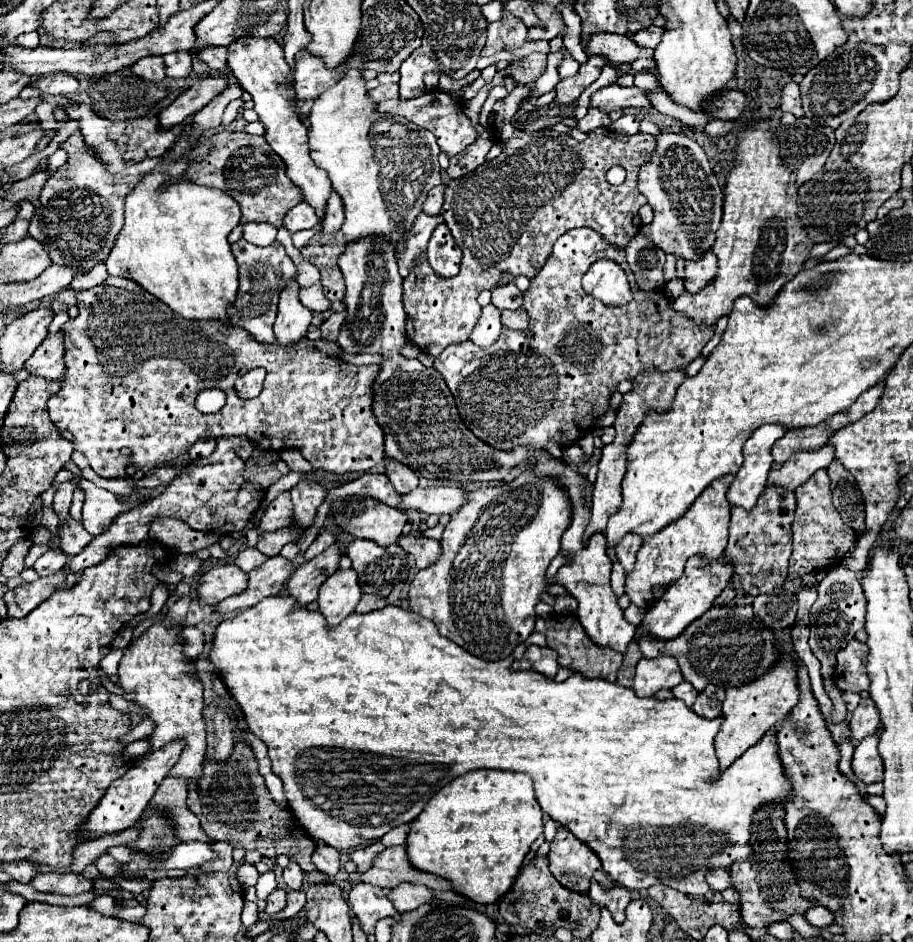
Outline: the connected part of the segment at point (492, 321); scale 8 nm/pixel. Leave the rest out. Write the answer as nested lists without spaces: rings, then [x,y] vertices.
[[[490,303],[486,307],[482,307],[482,315],[470,335],[470,341],[474,341],[480,347],[490,347],[498,335],[500,335],[500,311]]]

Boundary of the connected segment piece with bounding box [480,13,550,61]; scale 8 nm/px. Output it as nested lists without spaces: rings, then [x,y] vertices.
[[[504,13],[504,17],[496,23],[490,23],[488,27],[488,39],[486,39],[486,47],[481,51],[481,56],[489,56],[502,49],[508,49],[514,53],[512,61],[522,61],[526,55],[534,53],[534,51],[542,51],[542,53],[550,53],[550,45],[548,41],[530,41],[526,37],[526,29],[524,23],[520,23],[520,19]]]

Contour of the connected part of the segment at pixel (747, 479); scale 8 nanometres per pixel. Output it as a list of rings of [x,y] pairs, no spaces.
[[[762,425],[744,443],[744,463],[736,473],[726,497],[730,505],[752,509],[766,487],[768,471],[772,469],[772,445],[782,437],[786,429],[782,425]]]

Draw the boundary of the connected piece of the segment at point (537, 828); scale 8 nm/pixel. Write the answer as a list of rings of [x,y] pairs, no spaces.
[[[476,769],[464,773],[444,785],[424,807],[424,811],[412,821],[408,833],[406,851],[412,865],[420,871],[434,873],[452,881],[454,889],[466,895],[474,903],[494,903],[500,899],[514,883],[530,845],[542,833],[542,807],[534,797],[534,783],[530,775],[496,771],[496,769]]]

